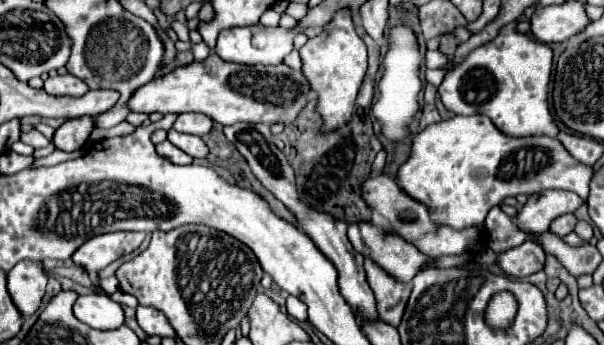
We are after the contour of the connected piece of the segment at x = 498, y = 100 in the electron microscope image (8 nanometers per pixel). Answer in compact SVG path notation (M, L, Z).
M515 23L503 27L493 41L473 49L459 65L453 65L457 45L459 41L449 33L439 37L439 51L447 57L447 73L439 85L439 97L449 111L457 115L483 113L499 131L511 137L541 133L555 137L559 133L547 103L553 67L553 51L549 45L537 41L529 33L519 33Z

